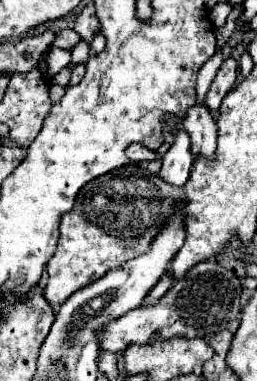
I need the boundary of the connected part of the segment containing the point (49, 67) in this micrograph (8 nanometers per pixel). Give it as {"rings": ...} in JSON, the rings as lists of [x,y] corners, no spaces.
{"rings":[[[49,48],[47,54],[43,54],[43,58],[39,60],[39,70],[43,76],[53,78],[61,68],[65,68],[71,62],[71,52],[69,50],[61,50],[61,48]]]}

